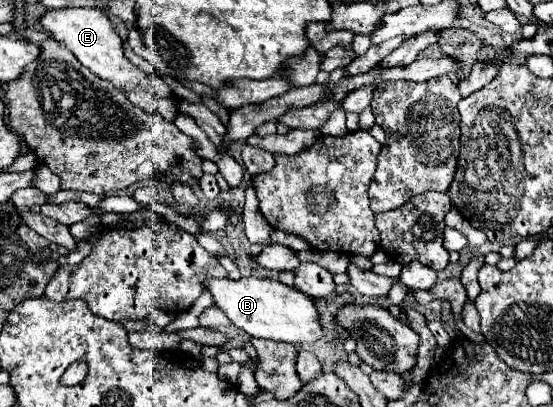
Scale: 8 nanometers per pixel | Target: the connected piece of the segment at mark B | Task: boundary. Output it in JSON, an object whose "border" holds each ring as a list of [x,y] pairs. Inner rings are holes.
{"border":[[[211,277],[203,281],[203,289],[211,293],[213,305],[223,311],[235,327],[251,337],[285,343],[313,343],[323,337],[323,329],[319,325],[319,311],[311,297],[297,291],[295,287],[283,285],[281,281],[259,277],[241,277],[237,281]]]}

